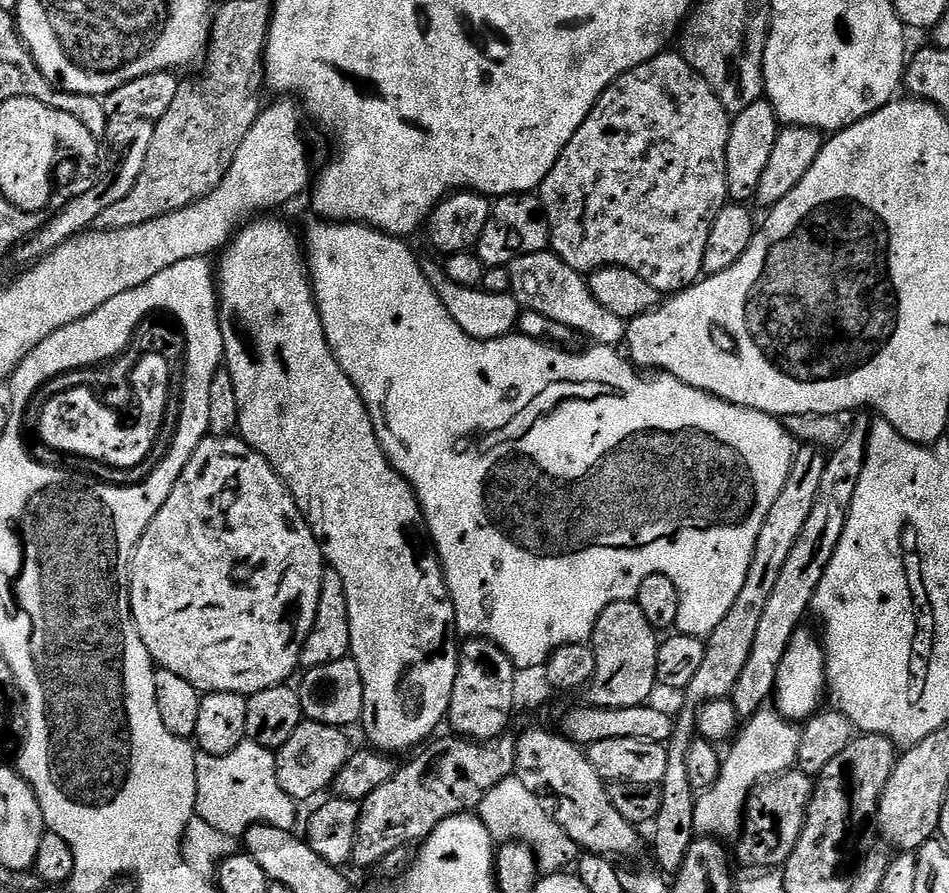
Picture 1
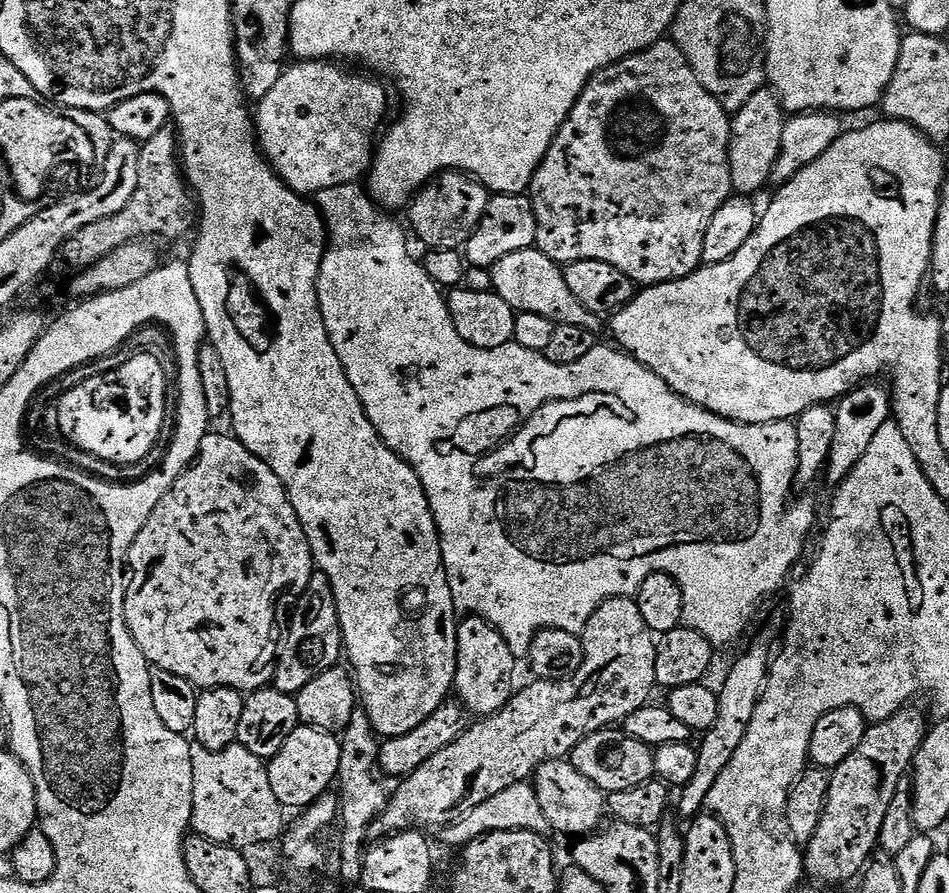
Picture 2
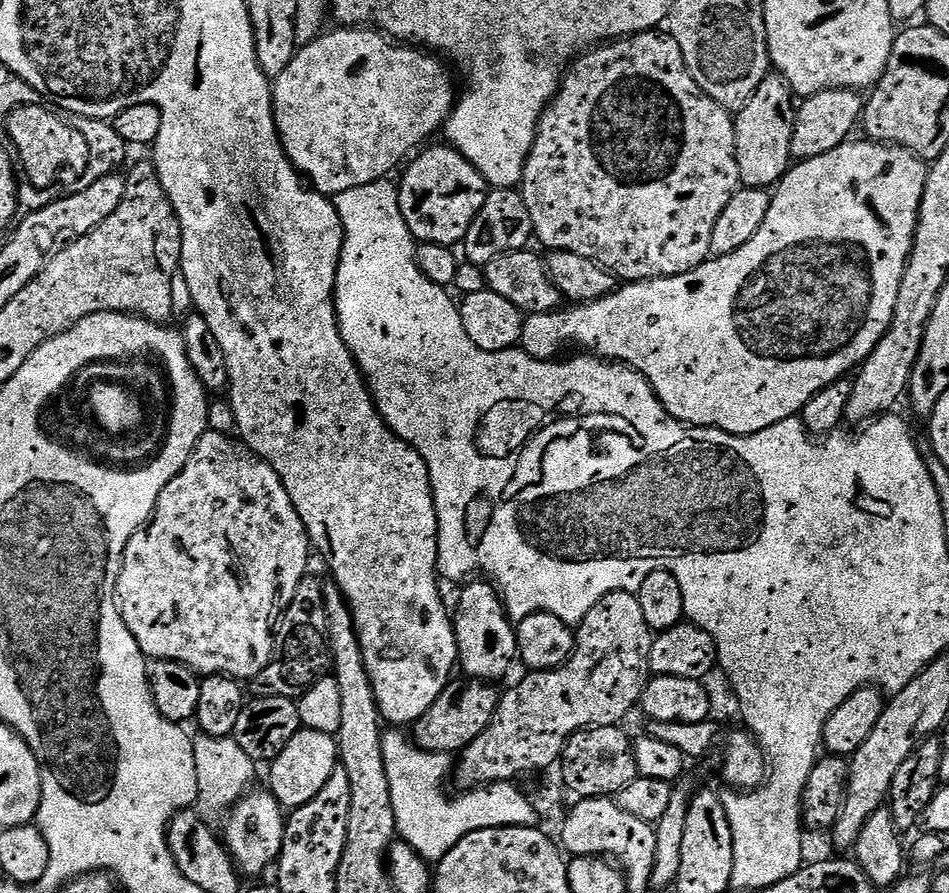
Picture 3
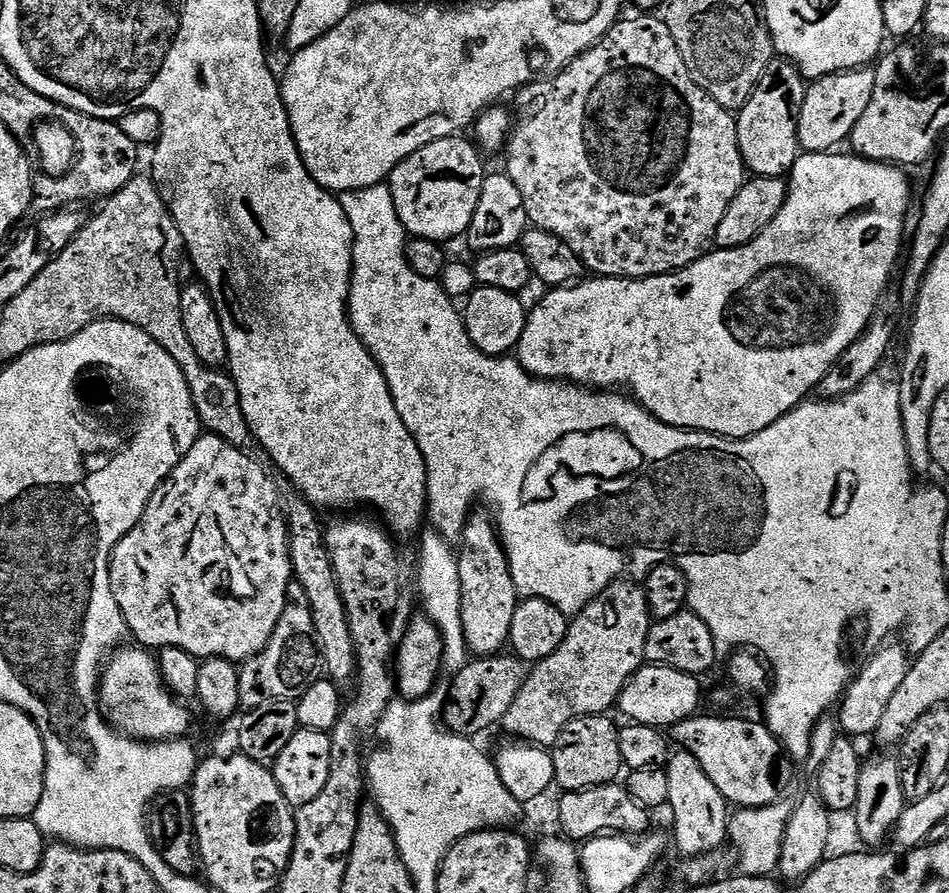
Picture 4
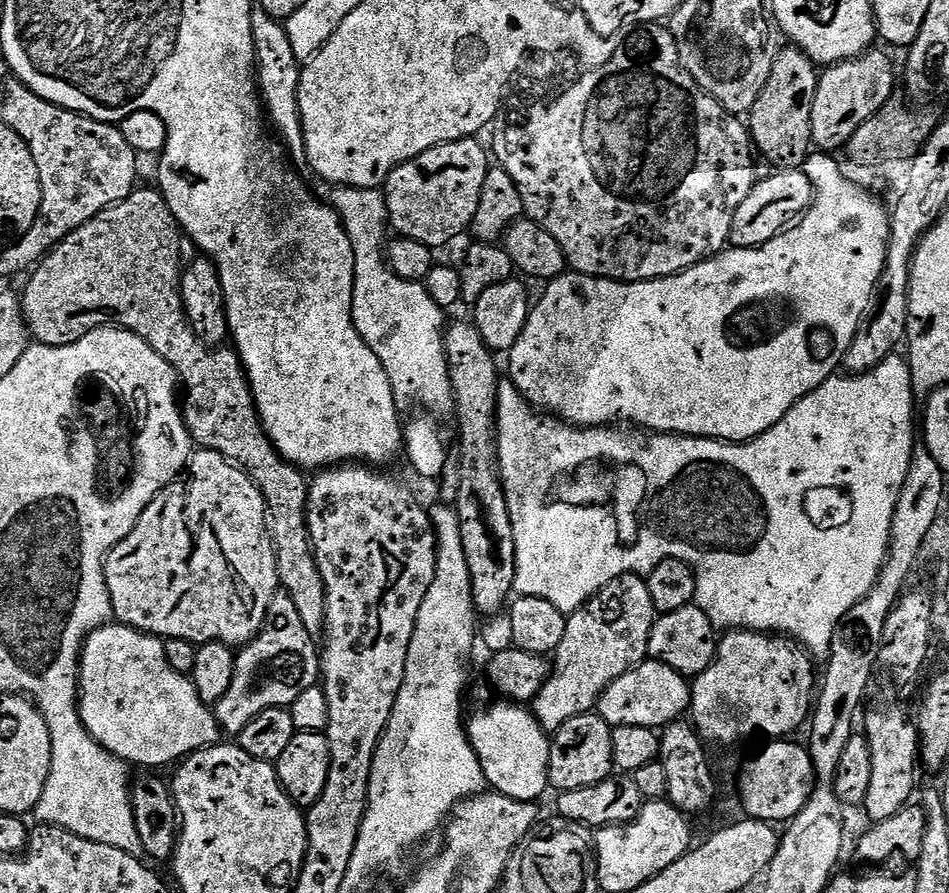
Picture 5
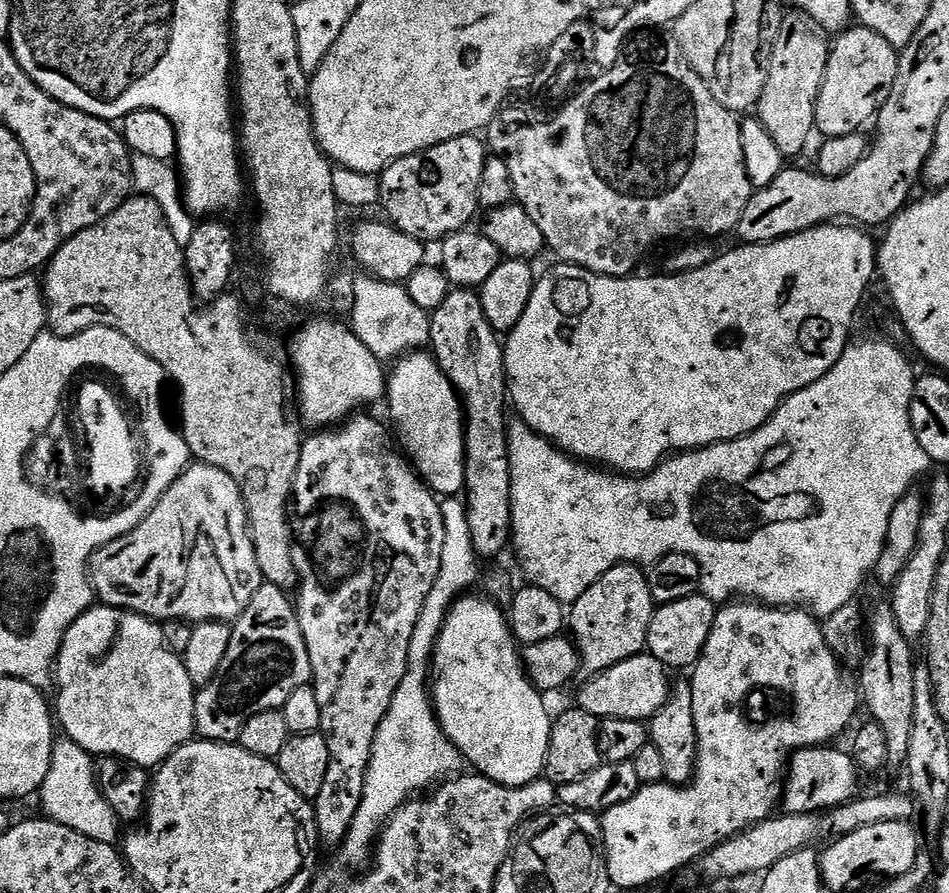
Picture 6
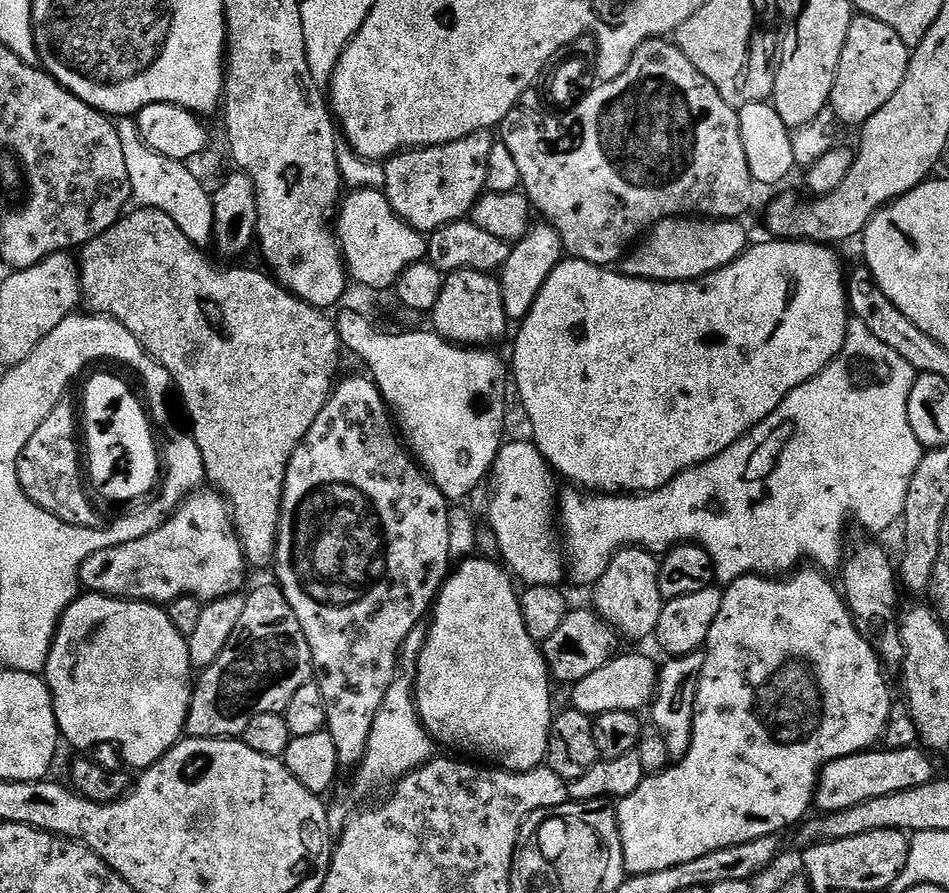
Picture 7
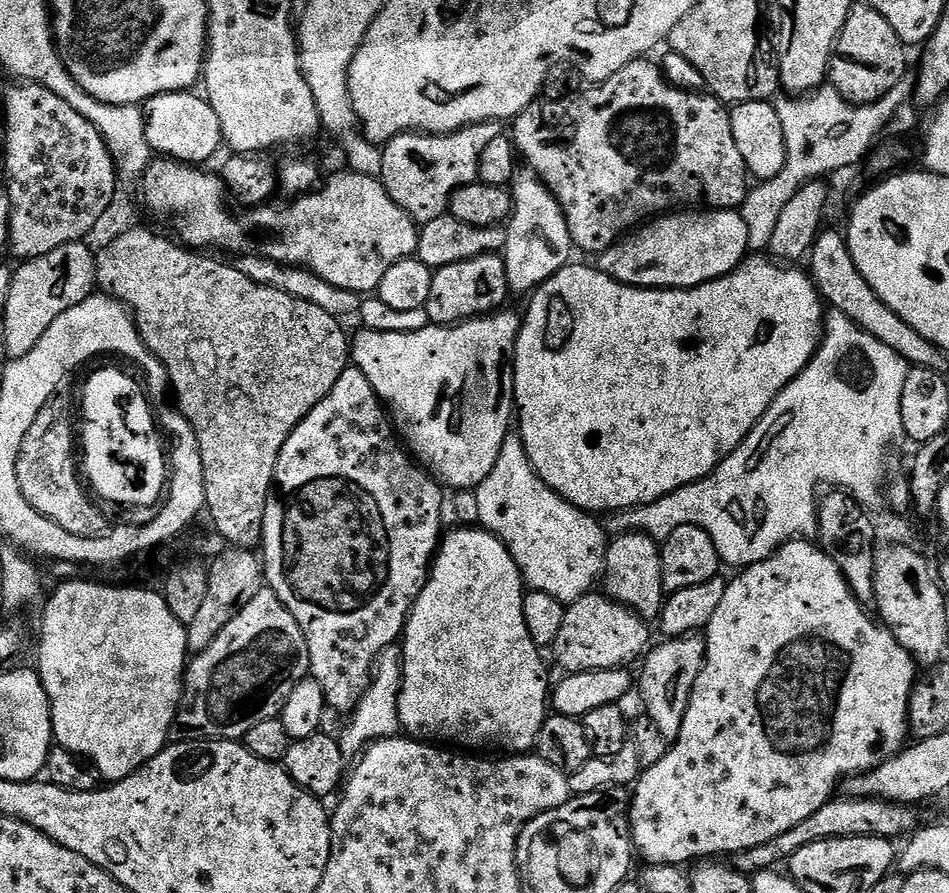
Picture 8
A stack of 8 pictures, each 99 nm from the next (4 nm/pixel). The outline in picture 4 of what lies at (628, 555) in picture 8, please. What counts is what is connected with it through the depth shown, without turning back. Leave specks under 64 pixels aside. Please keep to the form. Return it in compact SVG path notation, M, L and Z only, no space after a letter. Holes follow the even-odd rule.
M628 578L616 580L606 590L602 590L602 594L594 597L581 612L571 617L562 646L558 646L550 658L537 660L531 665L522 690L518 690L518 698L514 698L514 706L506 710L502 728L517 741L548 750L558 742L558 734L562 734L562 730L574 722L574 718L611 713L617 707L622 690L628 685L628 679L639 668L645 667L646 634L652 629L653 623L648 614L643 587Z

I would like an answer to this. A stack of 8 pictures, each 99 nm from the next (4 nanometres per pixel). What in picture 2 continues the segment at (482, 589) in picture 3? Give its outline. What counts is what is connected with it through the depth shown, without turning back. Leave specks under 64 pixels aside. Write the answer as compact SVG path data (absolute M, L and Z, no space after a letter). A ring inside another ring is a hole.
M465 615L455 625L454 634L458 638L455 695L460 695L457 696L459 703L473 717L495 716L508 705L514 695L512 675L516 672L518 657L512 653L510 646L506 646L506 638L498 634L493 624L477 616Z

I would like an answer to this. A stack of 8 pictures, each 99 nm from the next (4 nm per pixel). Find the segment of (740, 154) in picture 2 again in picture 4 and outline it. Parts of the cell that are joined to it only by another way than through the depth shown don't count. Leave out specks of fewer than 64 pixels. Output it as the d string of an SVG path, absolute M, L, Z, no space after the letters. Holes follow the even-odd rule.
M773 58L762 74L754 94L739 109L736 116L738 150L744 159L744 167L753 177L787 177L801 156L798 142L798 114L802 114L802 102L808 93L808 84L796 67L783 58Z

